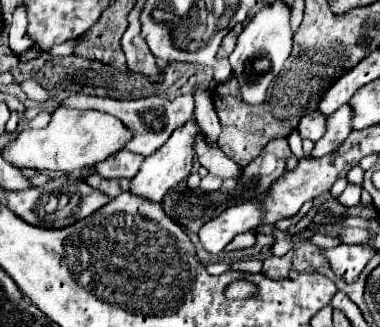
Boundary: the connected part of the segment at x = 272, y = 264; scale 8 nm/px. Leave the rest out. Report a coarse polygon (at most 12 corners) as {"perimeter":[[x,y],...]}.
{"perimeter":[[289,251],[285,257],[267,257],[263,273],[271,279],[287,279],[291,267]]}

